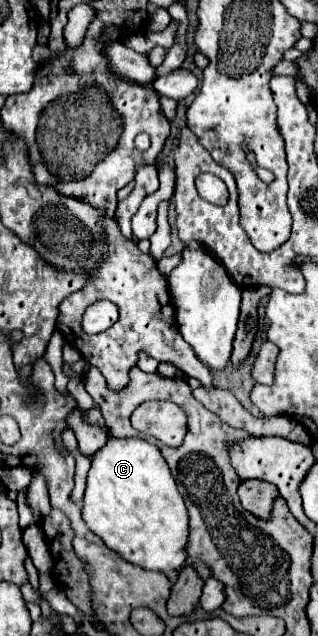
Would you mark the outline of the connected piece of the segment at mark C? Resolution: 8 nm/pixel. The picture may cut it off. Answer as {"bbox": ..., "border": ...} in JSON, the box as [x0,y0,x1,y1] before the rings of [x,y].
{"bbox":[83,439,189,573],"border":[[[109,439],[93,459],[83,499],[83,519],[125,561],[173,573],[187,561],[189,513],[159,447],[141,439]]]}

